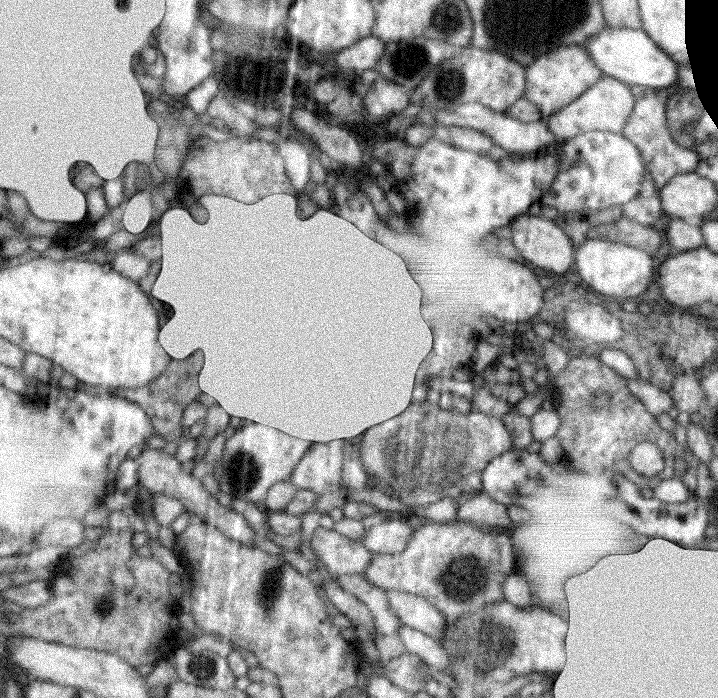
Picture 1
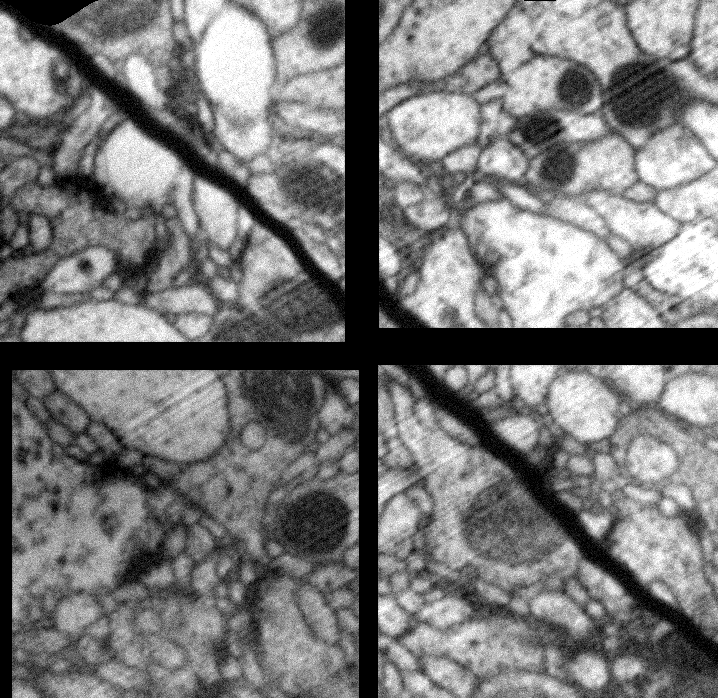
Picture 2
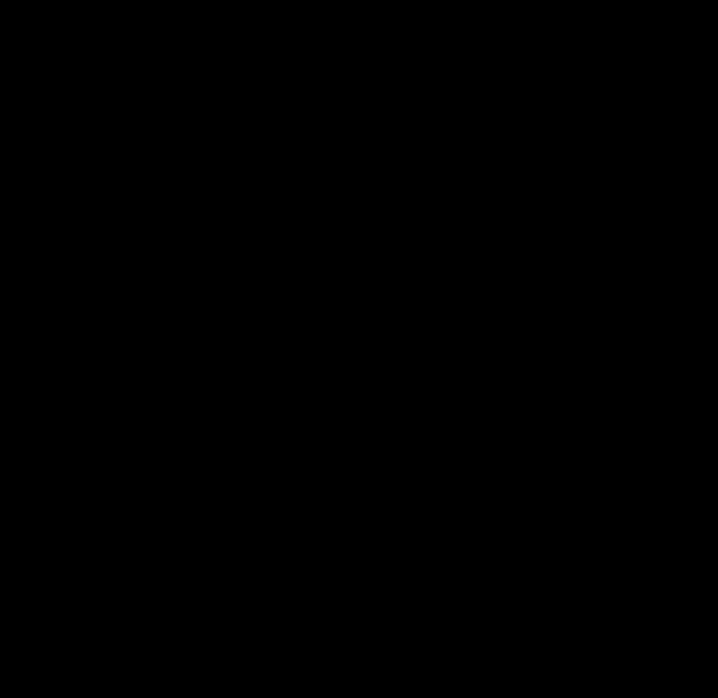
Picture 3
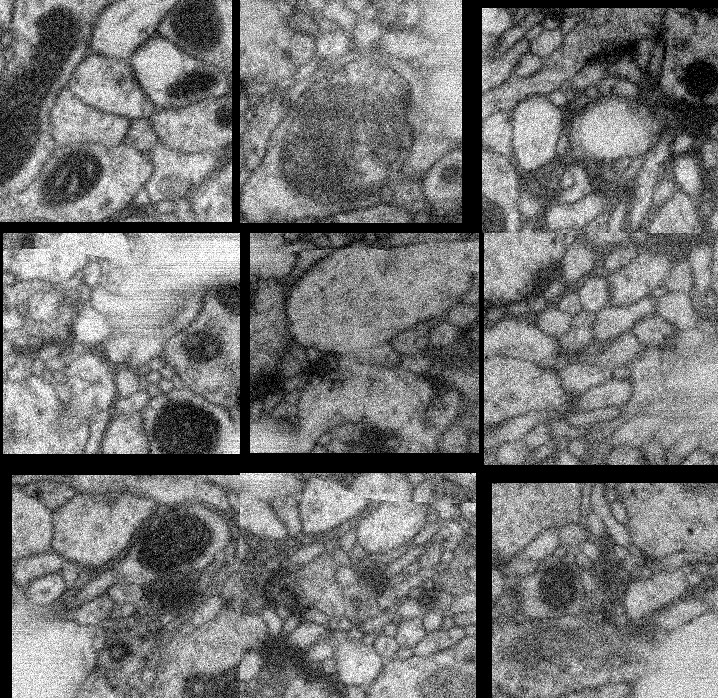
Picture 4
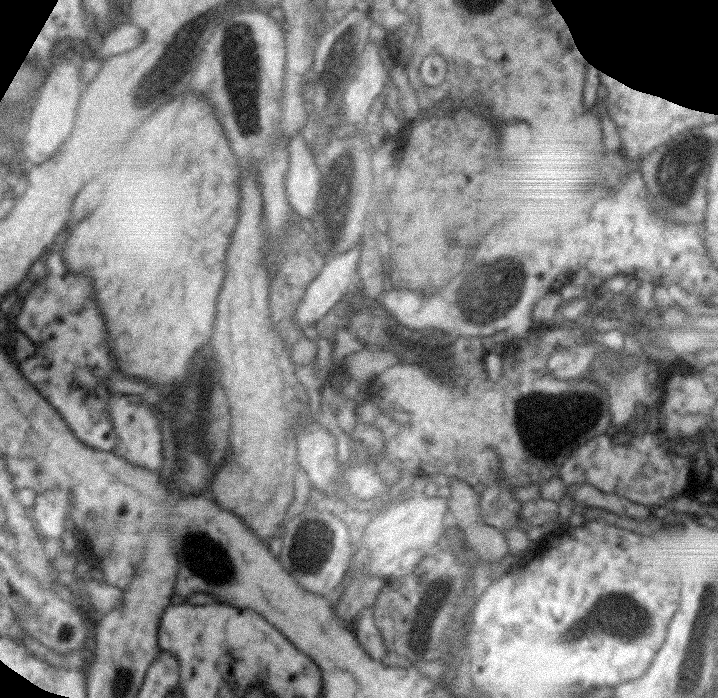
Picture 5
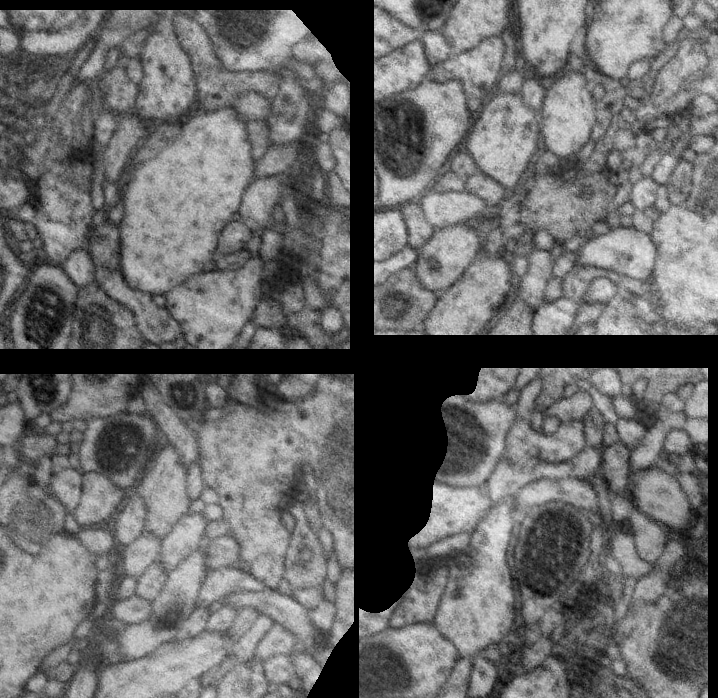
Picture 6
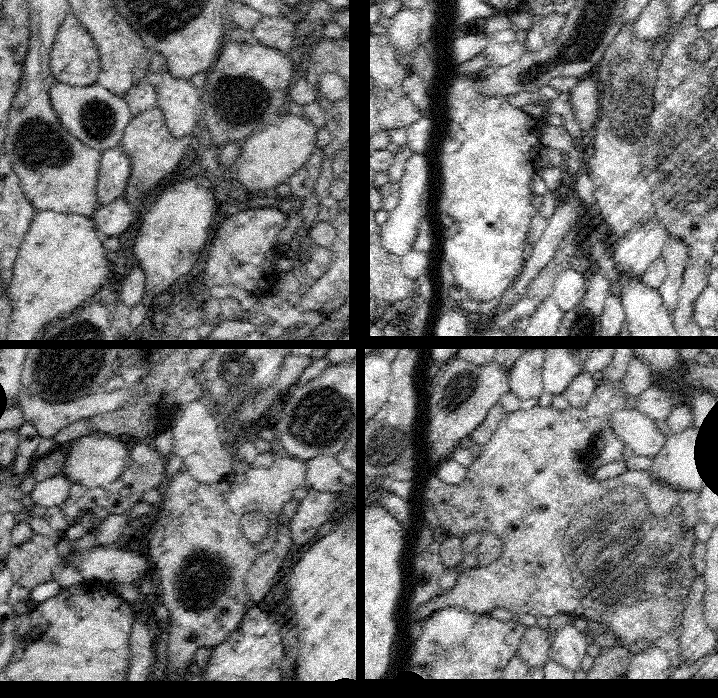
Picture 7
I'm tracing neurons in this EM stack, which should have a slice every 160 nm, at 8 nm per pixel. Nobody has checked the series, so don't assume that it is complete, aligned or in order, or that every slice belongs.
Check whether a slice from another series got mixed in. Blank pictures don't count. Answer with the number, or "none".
5

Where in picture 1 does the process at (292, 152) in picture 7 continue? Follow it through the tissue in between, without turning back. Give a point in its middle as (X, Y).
(509, 293)

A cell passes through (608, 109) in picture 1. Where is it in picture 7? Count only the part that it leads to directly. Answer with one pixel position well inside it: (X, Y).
(124, 62)

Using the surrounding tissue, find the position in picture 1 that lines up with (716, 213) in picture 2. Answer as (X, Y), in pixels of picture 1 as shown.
(604, 126)

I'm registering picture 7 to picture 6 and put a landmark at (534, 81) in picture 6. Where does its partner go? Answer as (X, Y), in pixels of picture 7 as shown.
(225, 139)

